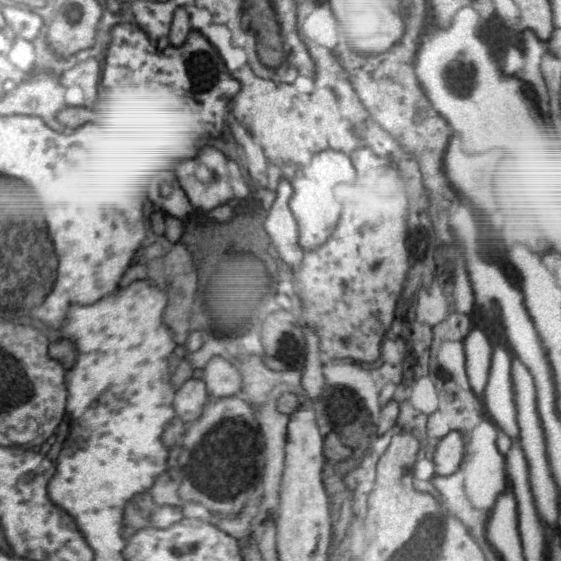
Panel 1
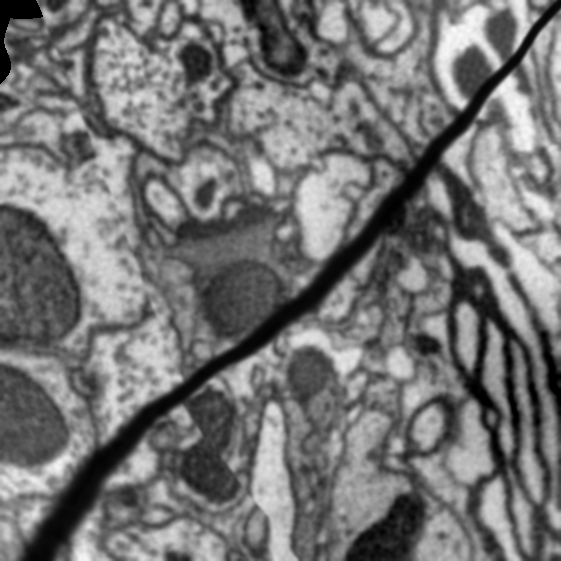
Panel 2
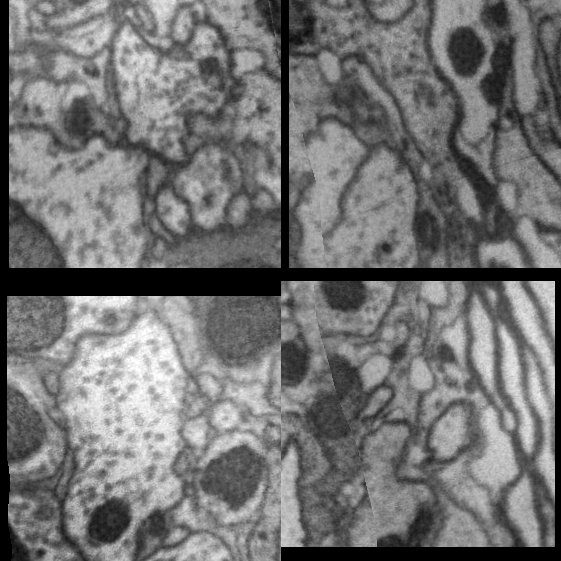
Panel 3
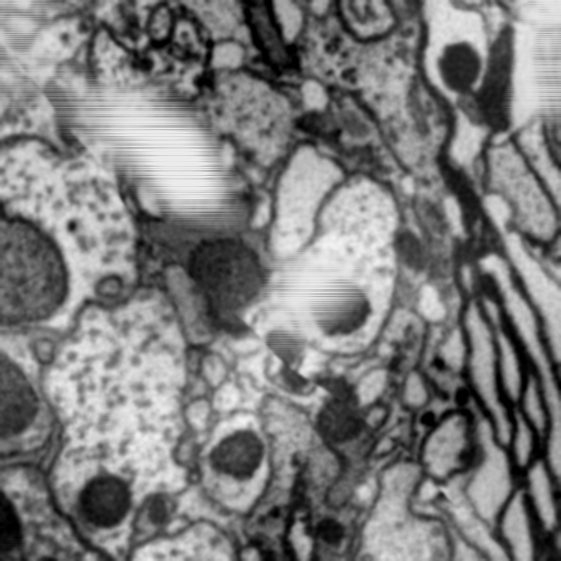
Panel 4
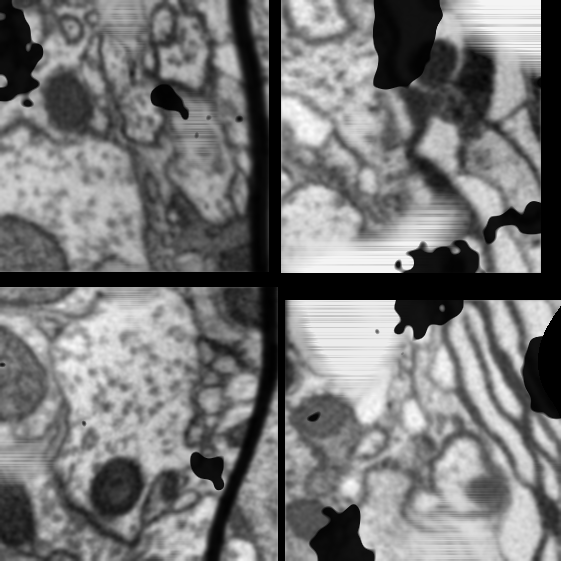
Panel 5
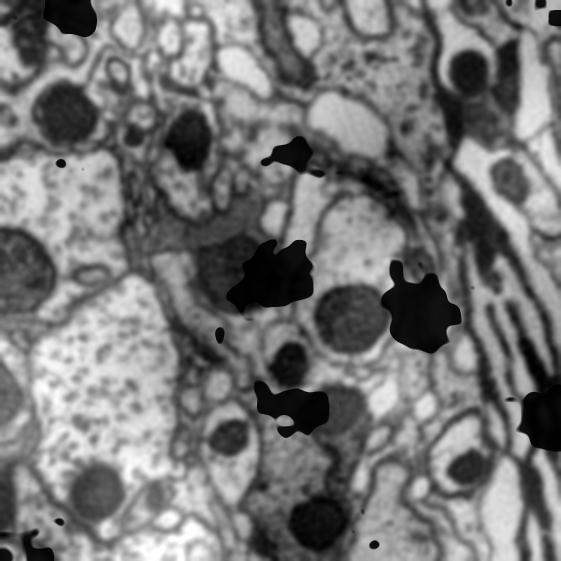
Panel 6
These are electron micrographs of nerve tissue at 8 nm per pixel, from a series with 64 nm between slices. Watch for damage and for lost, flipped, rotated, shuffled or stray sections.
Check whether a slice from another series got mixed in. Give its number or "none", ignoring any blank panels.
none

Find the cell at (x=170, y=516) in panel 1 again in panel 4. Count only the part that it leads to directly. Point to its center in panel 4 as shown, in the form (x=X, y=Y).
(x=176, y=525)

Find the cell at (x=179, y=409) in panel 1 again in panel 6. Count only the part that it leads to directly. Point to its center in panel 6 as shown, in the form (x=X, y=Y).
(x=190, y=398)

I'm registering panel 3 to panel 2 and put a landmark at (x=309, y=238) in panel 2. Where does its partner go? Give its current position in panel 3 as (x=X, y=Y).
(x=314, y=247)

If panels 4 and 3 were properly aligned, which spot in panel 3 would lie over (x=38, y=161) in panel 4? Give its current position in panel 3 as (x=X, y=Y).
(x=43, y=159)

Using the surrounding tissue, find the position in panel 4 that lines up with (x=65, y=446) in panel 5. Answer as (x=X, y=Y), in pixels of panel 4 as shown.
(x=53, y=458)

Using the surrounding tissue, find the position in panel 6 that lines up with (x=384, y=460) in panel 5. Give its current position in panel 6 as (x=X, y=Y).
(x=390, y=449)

